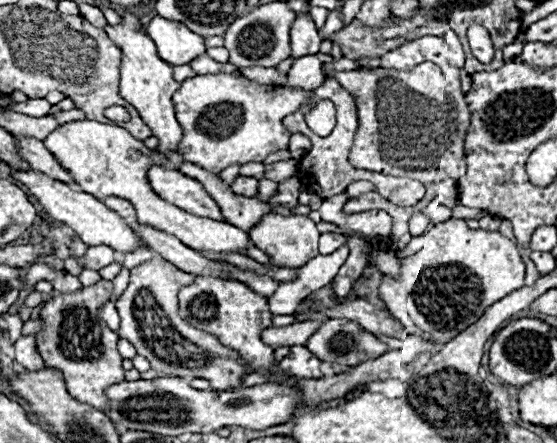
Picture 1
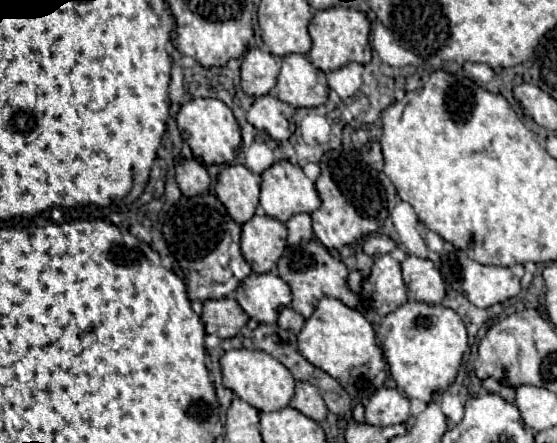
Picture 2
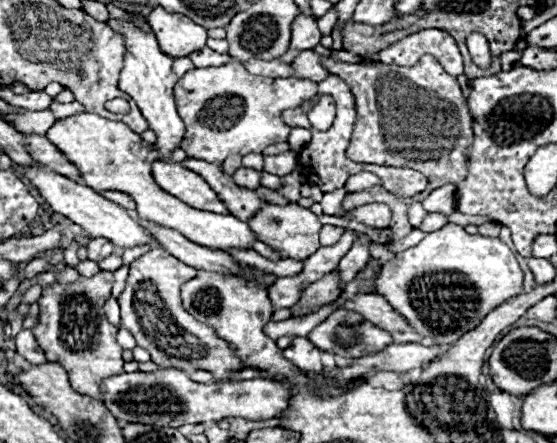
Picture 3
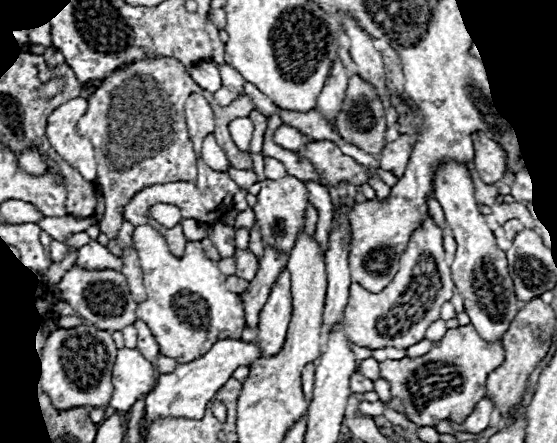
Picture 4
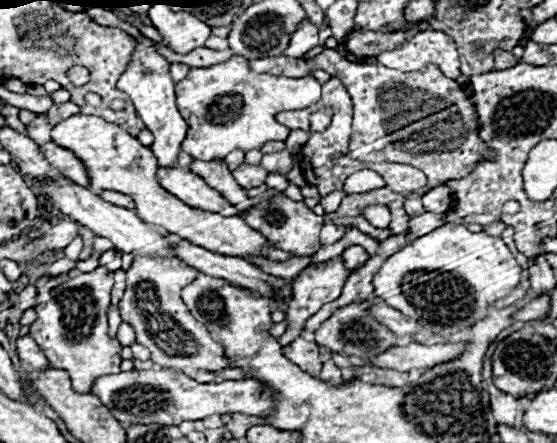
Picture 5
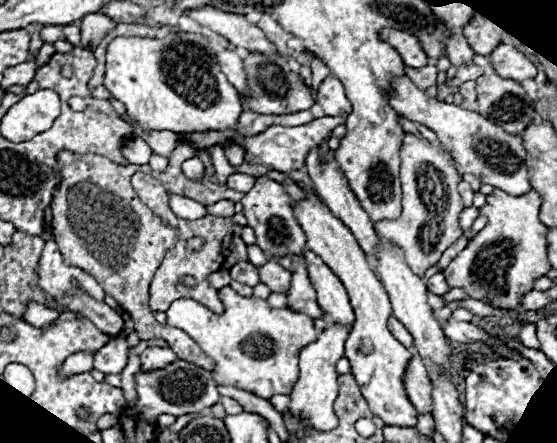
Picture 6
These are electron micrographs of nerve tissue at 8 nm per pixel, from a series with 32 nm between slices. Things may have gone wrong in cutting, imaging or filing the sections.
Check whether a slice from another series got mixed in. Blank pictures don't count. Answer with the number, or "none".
2

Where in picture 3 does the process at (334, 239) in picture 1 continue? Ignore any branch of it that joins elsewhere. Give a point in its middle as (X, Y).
(330, 234)

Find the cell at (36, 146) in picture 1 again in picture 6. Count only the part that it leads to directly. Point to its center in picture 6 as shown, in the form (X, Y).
(415, 380)

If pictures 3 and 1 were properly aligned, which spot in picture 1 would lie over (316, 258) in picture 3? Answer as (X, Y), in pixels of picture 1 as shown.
(315, 265)

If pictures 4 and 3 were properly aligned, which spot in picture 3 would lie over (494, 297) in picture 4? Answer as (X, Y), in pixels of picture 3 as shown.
(138, 402)

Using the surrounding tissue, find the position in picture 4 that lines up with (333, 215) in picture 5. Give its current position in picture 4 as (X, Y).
(255, 172)

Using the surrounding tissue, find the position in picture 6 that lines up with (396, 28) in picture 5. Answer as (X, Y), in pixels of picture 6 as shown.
(72, 315)

